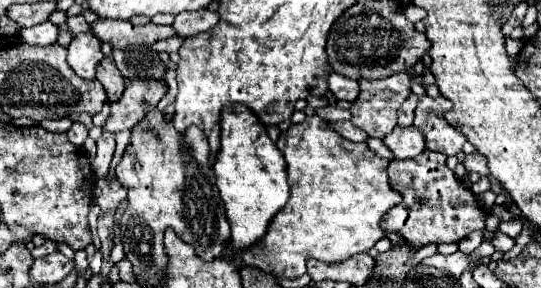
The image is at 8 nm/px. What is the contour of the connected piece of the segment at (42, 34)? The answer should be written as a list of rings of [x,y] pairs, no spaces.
[[[45,21],[29,29],[19,29],[19,37],[27,45],[51,45],[57,39],[57,25]]]

